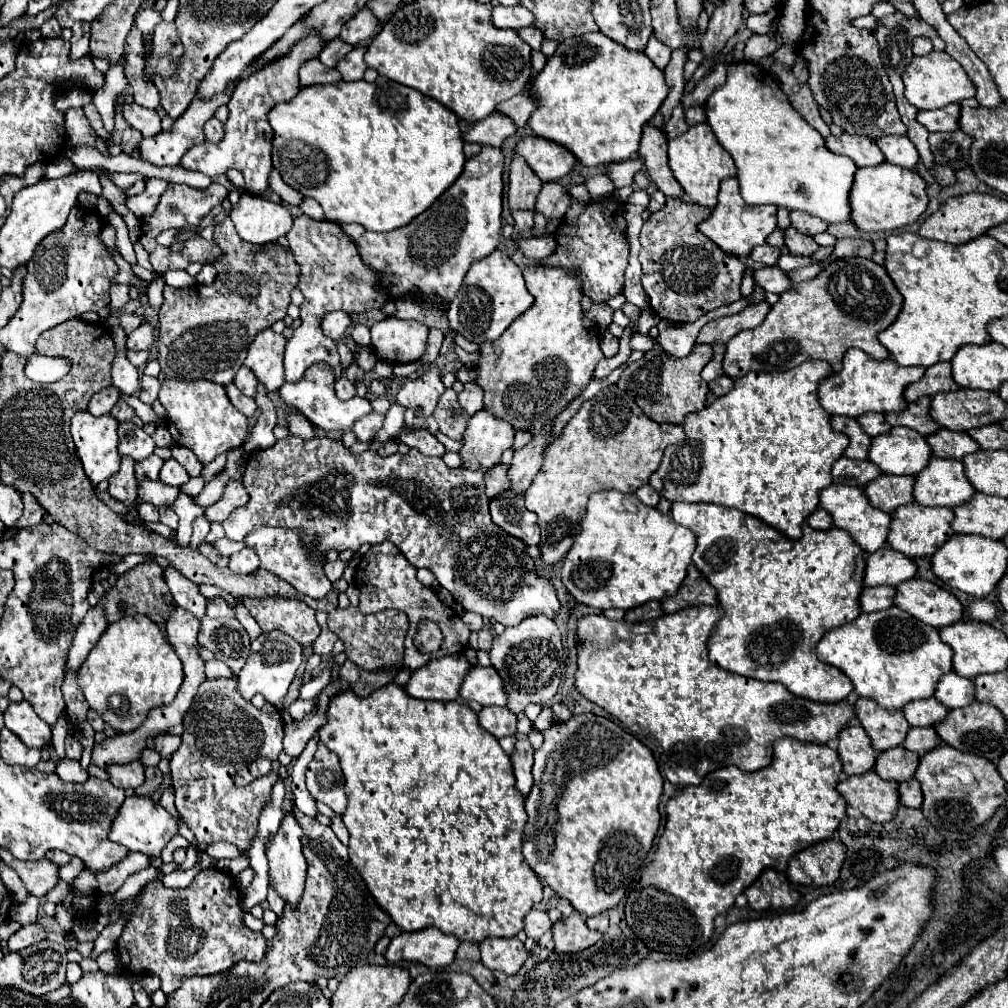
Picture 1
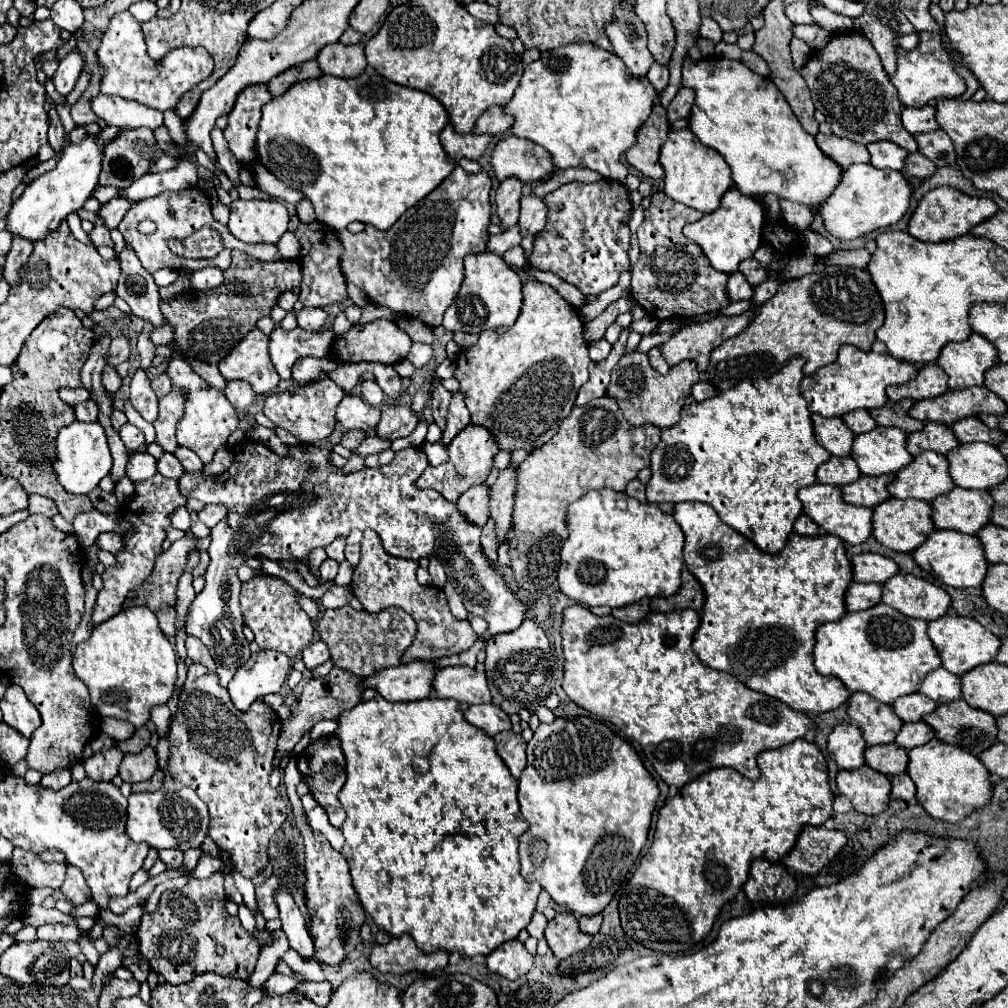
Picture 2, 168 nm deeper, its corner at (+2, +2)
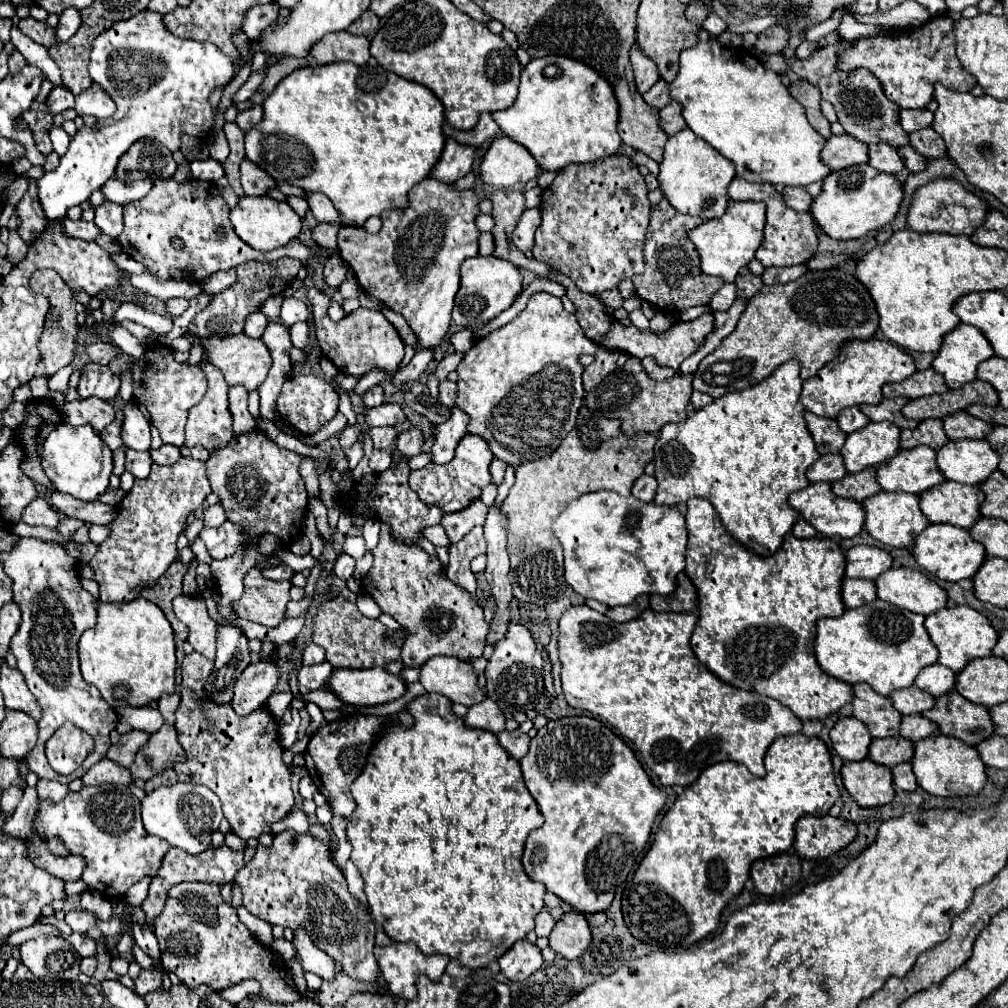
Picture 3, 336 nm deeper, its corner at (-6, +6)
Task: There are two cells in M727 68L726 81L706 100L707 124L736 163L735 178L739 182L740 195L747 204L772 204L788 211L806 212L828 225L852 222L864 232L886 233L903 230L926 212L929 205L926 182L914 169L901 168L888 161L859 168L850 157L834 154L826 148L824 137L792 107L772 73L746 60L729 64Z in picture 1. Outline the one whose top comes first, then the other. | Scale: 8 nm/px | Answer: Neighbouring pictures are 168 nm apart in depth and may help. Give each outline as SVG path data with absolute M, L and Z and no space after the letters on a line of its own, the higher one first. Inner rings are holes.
M734 62L733 64L727 65L728 72L726 81L723 82L722 87L716 89L715 92L712 92L709 98L707 98L705 103L707 124L712 127L712 131L718 142L722 144L727 152L732 155L734 163L736 163L736 177L739 182L740 195L747 204L752 206L761 205L761 204L772 204L776 207L786 208L788 211L799 210L801 212L806 212L811 214L811 216L816 216L816 218L821 218L824 222L827 222L828 225L841 222L851 222L851 207L850 207L850 192L854 183L854 177L856 171L858 171L858 166L854 161L844 155L834 154L834 152L826 148L826 142L824 137L820 135L818 130L814 127L810 127L810 124L807 124L806 120L803 119L803 116L797 112L797 110L792 107L790 99L788 96L779 88L779 82L776 81L775 76L770 72L766 72L762 67L751 62Z
M888 161L878 166L858 168L850 192L851 222L864 232L903 230L928 209L926 187L924 178L914 169L901 168Z

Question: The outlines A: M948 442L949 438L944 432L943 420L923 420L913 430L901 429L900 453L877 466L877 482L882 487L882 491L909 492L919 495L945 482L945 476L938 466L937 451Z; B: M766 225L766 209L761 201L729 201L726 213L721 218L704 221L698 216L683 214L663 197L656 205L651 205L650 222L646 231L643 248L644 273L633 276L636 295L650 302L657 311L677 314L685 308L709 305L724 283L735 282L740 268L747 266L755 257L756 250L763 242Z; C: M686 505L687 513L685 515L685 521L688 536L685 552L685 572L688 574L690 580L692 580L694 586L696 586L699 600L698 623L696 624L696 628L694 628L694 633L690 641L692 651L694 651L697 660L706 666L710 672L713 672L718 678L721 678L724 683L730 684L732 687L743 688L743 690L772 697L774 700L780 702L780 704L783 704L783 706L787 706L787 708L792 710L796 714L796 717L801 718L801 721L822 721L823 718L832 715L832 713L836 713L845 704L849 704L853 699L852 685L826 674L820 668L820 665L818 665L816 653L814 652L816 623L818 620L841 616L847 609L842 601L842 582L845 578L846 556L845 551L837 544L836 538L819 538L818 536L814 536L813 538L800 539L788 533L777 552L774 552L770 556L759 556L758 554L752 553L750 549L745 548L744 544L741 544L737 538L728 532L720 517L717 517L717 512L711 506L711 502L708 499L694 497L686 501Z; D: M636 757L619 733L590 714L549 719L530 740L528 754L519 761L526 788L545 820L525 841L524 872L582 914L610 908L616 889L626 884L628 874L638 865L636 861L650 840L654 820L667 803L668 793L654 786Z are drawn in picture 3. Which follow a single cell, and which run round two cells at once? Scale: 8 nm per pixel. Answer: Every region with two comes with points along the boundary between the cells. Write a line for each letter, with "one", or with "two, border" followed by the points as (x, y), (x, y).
A: two, border (901, 449), (923, 444), (937, 450)
B: two, border (704, 222), (692, 228), (687, 237), (694, 244), (700, 268), (724, 282)
C: one
D: one

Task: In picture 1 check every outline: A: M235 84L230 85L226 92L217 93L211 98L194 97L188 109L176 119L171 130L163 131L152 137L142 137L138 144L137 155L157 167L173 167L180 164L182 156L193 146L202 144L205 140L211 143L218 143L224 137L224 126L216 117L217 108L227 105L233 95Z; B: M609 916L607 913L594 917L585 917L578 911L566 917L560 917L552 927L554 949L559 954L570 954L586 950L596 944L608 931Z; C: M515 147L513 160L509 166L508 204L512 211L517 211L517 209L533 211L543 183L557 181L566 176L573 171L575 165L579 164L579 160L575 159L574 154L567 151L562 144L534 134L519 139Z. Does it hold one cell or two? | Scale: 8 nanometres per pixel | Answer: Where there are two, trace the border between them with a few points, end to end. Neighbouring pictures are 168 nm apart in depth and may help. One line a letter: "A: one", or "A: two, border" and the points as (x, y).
A: two, border (215, 115), (202, 127), (205, 139)
B: two, border (585, 917), (585, 923), (591, 929), (599, 931), (602, 935)
C: two, border (514, 154), (519, 154), (525, 160), (527, 166), (543, 182)

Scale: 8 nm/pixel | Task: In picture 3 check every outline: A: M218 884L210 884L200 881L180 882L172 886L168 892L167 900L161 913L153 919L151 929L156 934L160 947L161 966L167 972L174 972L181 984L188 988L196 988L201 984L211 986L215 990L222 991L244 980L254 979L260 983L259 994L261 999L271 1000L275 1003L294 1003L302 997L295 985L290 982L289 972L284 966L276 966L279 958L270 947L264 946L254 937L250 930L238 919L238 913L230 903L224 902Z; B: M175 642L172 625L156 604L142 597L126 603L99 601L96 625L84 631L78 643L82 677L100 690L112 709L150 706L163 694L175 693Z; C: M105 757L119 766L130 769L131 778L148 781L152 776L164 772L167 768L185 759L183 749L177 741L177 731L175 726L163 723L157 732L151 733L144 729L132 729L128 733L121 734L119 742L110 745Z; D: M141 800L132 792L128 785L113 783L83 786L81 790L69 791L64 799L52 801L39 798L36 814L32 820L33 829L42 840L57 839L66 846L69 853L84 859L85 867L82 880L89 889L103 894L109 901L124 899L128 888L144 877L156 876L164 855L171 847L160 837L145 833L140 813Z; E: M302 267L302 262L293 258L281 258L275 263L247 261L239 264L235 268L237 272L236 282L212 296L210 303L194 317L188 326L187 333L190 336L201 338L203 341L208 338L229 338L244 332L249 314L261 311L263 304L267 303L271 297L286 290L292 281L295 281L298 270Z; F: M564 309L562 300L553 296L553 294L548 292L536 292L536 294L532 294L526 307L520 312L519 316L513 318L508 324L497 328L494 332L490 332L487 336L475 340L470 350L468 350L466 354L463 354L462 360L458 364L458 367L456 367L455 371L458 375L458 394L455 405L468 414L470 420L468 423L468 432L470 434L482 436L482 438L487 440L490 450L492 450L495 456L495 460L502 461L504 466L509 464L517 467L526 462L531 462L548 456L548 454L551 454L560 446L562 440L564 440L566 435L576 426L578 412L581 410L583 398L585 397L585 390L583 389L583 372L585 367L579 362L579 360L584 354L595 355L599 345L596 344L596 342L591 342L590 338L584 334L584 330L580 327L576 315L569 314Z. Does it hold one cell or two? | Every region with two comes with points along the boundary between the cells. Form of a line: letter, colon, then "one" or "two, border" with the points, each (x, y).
A: one
B: one
C: two, border (151, 733), (135, 754), (135, 758), (129, 767)
D: one
E: one
F: one

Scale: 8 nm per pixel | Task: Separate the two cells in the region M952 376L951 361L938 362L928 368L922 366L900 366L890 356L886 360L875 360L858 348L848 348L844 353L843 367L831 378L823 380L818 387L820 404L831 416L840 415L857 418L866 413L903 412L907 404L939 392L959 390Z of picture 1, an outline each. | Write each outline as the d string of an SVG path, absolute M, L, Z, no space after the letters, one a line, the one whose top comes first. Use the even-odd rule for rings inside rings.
M848 348L844 353L843 367L831 378L823 380L818 387L820 404L831 416L840 415L857 418L866 413L903 412L908 401L904 392L909 384L922 379L926 368L922 366L900 366L890 356L886 360L875 360L858 348Z
M951 361L938 362L926 368L921 380L906 387L904 398L908 403L911 403L923 398L923 396L933 397L939 392L952 392L960 388L961 386L956 384L952 376Z

